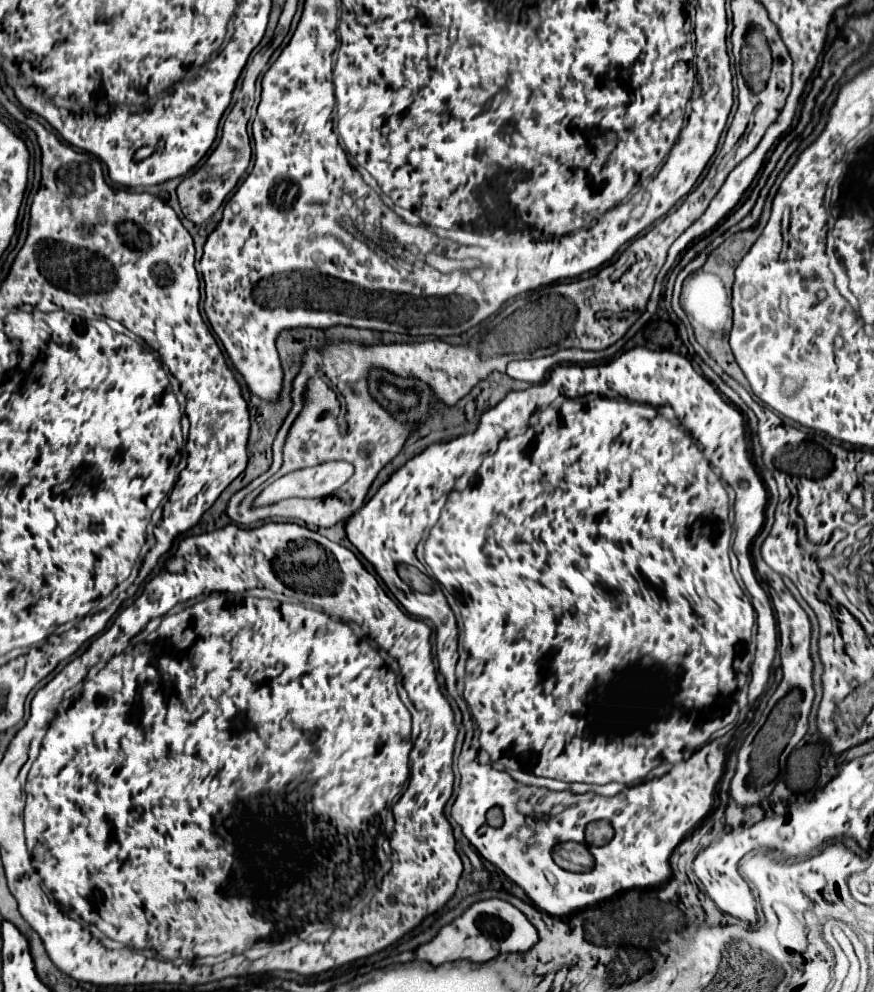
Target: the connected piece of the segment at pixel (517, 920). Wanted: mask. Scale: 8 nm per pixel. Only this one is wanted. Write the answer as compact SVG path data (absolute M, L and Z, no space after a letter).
M484 899L470 905L452 923L444 925L430 943L420 945L416 951L396 955L396 961L404 963L412 959L422 959L432 965L442 965L448 961L468 959L468 961L484 963L498 957L500 953L524 953L536 943L538 943L538 931L520 909L516 909L512 903L502 899Z

